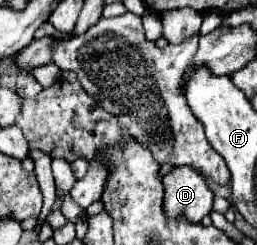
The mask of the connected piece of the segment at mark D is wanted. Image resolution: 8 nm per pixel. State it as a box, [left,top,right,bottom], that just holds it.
[162,168,212,224]

